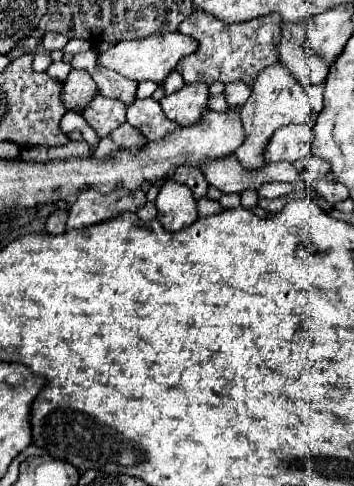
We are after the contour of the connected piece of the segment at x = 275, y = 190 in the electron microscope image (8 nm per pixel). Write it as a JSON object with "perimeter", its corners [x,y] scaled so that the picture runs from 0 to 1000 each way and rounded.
{"perimeter":[[[757,377],[757,381],[740,381],[740,385],[729,389],[729,401],[734,401],[734,405],[763,405],[763,409],[774,409],[774,405],[797,405],[797,401],[831,393],[831,385],[836,385],[831,377]]]}

